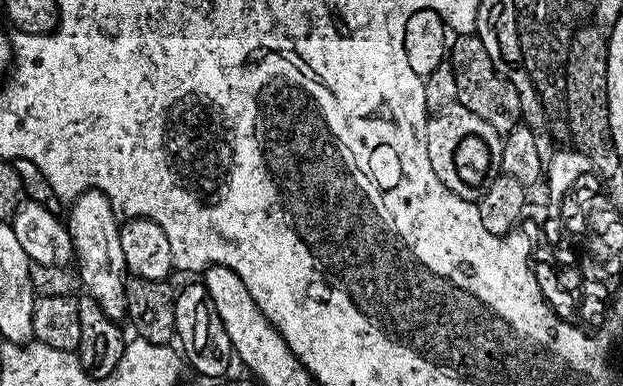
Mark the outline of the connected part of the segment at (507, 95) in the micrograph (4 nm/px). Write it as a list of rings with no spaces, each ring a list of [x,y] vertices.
[[[477,34],[461,35],[454,43],[452,40],[447,59],[453,65],[458,90],[457,103],[460,106],[471,109],[471,113],[479,113],[479,117],[483,117],[483,121],[490,123],[503,137],[511,129],[515,129],[517,123],[522,122],[521,110],[519,109],[519,93],[515,93],[511,84],[497,72],[495,65],[491,65],[491,57],[487,57],[487,49],[483,49],[483,41],[479,41]]]

